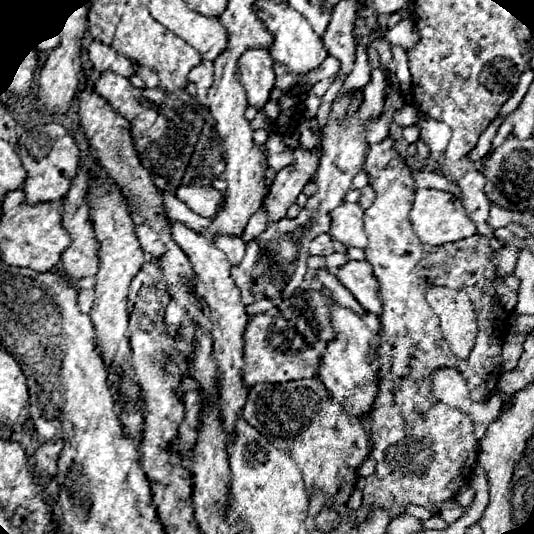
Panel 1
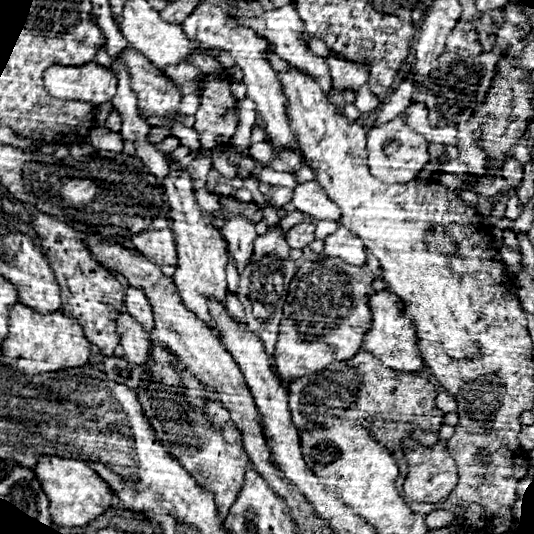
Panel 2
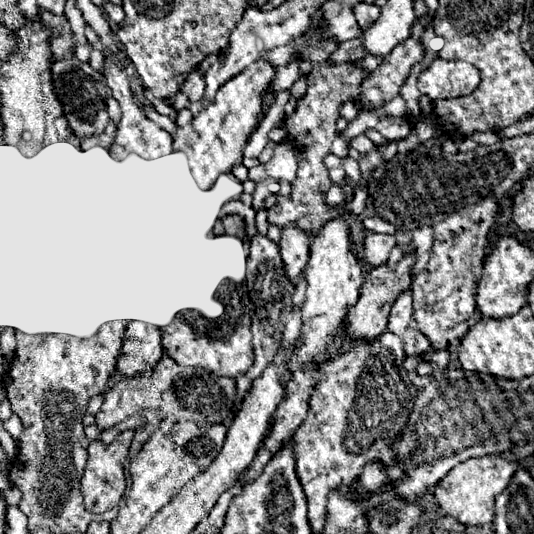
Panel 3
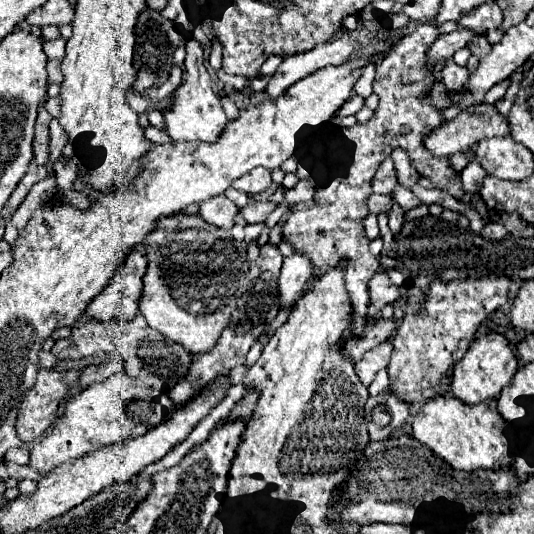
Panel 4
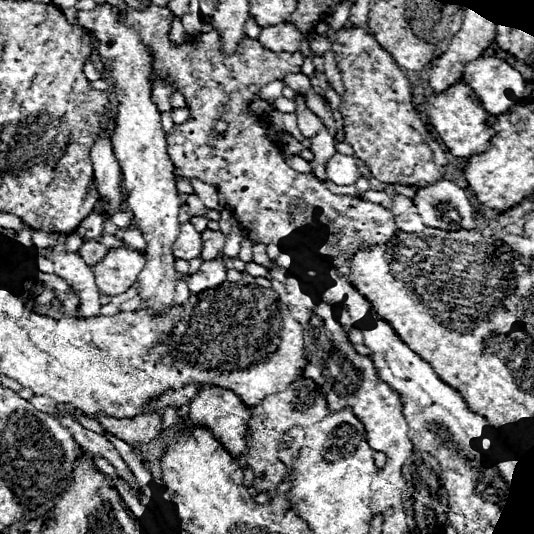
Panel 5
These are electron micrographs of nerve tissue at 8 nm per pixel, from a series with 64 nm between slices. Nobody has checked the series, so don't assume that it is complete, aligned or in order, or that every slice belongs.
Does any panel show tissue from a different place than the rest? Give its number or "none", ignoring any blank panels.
none

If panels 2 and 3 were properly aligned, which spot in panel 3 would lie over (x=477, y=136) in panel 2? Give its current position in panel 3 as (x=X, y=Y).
(x=54, y=136)

